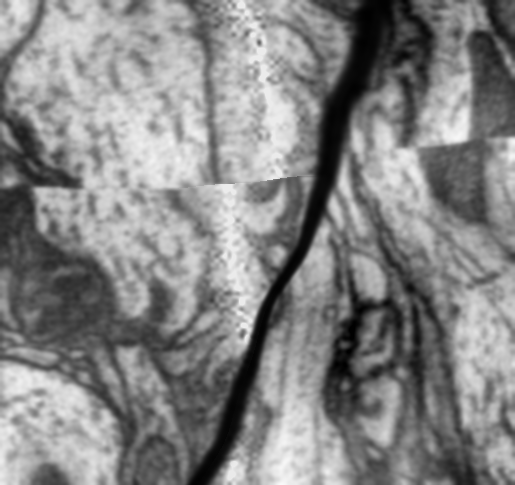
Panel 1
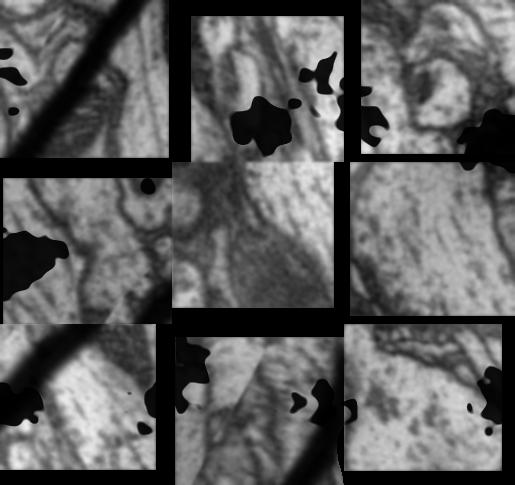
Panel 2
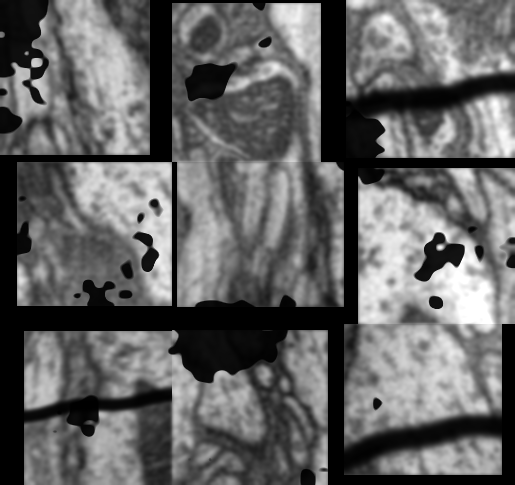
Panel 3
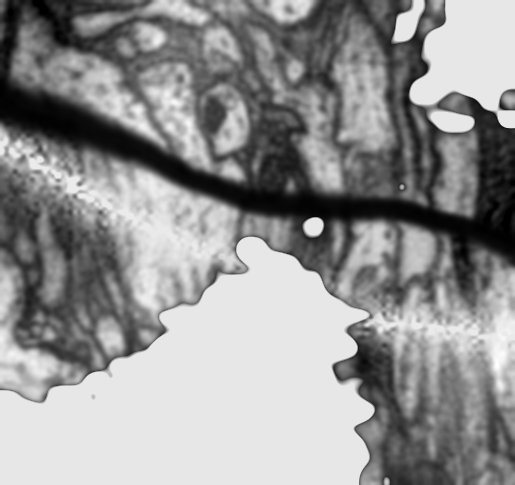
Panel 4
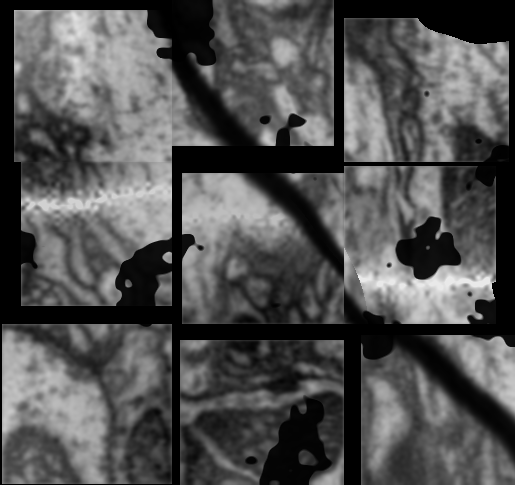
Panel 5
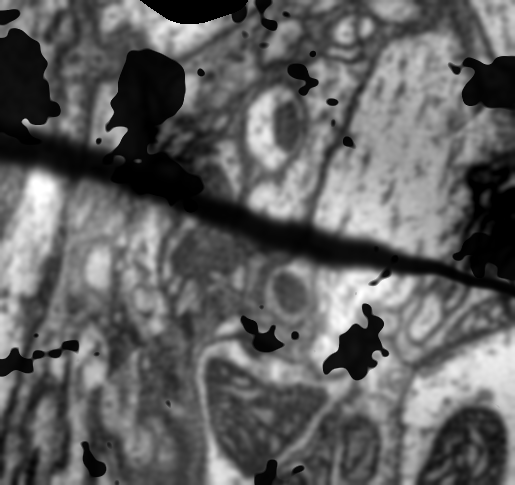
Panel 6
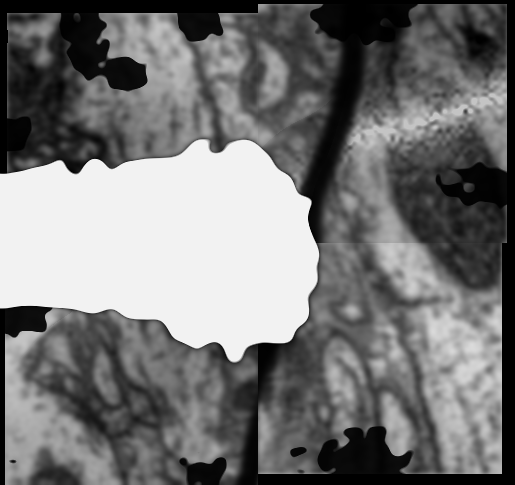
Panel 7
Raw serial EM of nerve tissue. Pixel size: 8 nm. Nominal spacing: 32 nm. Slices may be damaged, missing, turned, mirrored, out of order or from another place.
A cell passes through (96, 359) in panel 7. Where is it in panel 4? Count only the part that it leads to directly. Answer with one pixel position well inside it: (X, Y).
(108, 335)

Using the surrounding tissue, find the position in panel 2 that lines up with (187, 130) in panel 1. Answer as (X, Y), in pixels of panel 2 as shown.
(497, 291)

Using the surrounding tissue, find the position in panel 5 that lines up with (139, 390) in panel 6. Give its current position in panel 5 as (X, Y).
(421, 401)

